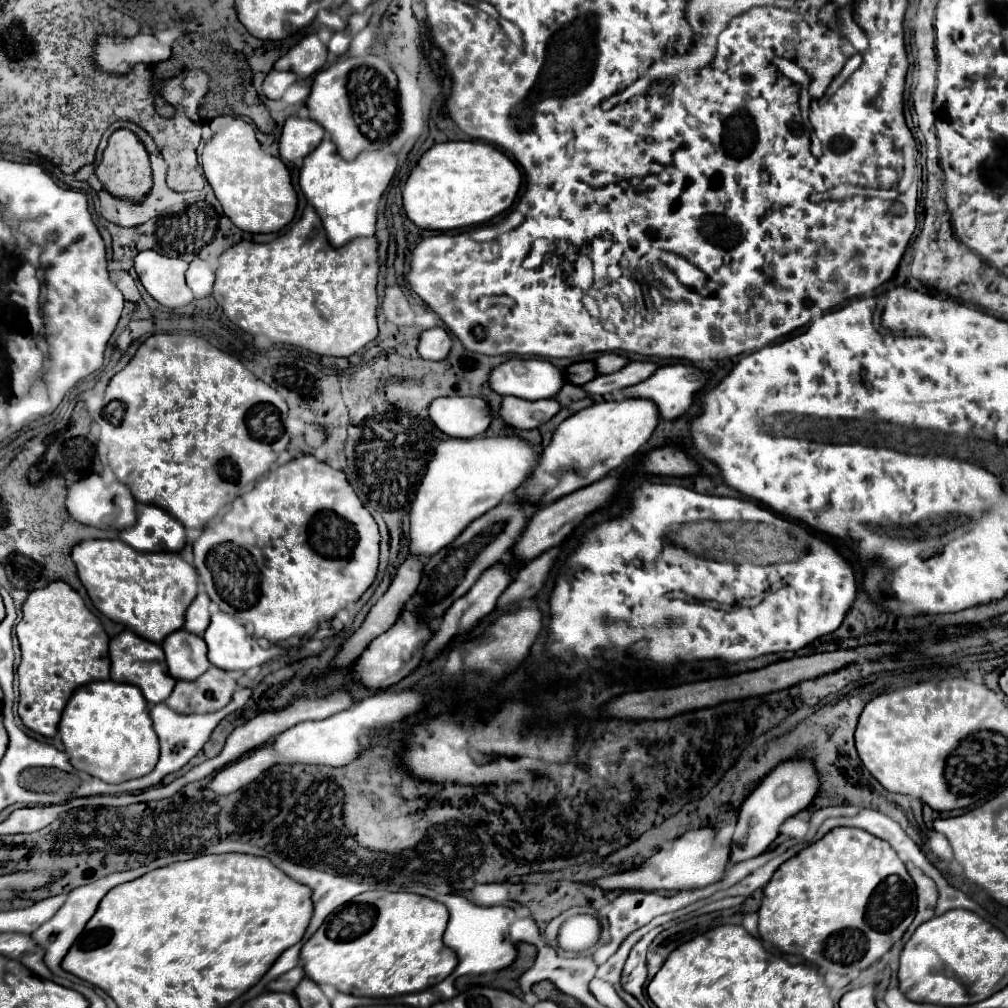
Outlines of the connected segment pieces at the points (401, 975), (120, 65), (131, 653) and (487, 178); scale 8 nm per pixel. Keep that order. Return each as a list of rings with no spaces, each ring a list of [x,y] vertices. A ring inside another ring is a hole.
[[[367,891],[333,911],[303,945],[301,961],[309,979],[359,997],[395,997],[425,991],[453,973],[457,955],[443,943],[447,907],[415,893]]]
[[[137,33],[135,37],[99,35],[95,43],[95,67],[107,75],[125,75],[137,63],[155,65],[171,57],[171,47],[159,43],[157,37],[149,33]]]
[[[123,631],[111,639],[109,657],[111,657],[111,681],[137,685],[141,689],[143,697],[147,699],[147,703],[151,703],[151,705],[163,703],[169,697],[169,693],[173,691],[175,681],[173,681],[173,677],[169,677],[169,671],[165,669],[165,653],[163,653],[161,645],[151,643],[151,641],[135,635],[133,631]]]
[[[447,141],[427,149],[403,187],[403,209],[421,229],[449,231],[485,223],[509,209],[517,197],[521,173],[517,165],[489,143]]]

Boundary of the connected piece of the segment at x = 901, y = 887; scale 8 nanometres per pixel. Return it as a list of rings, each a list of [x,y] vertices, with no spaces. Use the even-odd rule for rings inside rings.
[[[837,827],[773,873],[765,885],[759,909],[759,937],[777,945],[783,953],[801,955],[805,961],[821,967],[821,971],[841,975],[863,971],[881,959],[913,923],[917,911],[915,897],[915,883],[887,841],[855,827]]]

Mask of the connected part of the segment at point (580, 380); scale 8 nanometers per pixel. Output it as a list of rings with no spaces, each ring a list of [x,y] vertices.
[[[581,361],[581,363],[573,363],[565,369],[565,379],[577,387],[585,385],[587,381],[591,381],[593,377],[597,377],[595,365],[591,361]]]

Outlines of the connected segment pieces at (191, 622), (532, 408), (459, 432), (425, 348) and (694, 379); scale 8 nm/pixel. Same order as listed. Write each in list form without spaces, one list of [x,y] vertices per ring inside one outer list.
[[[199,593],[187,609],[183,629],[189,633],[195,633],[195,635],[203,635],[205,629],[209,627],[209,617],[211,617],[209,609],[211,609],[211,601],[209,601],[207,593]]]
[[[503,397],[499,417],[515,429],[535,429],[541,423],[549,421],[559,411],[555,399],[545,401],[525,401],[517,397]]]
[[[437,397],[429,405],[429,417],[439,431],[461,439],[481,435],[491,423],[489,407],[479,397]]]
[[[443,327],[425,329],[419,337],[417,353],[421,359],[429,359],[429,361],[445,359],[449,349],[451,349],[451,337]]]
[[[665,365],[665,367],[659,367],[651,377],[647,377],[645,381],[637,383],[637,385],[631,385],[631,387],[625,387],[621,393],[625,399],[649,399],[657,405],[657,411],[663,419],[675,419],[679,415],[683,415],[695,395],[699,393],[699,389],[707,383],[707,375],[695,367],[687,367],[687,365]]]

